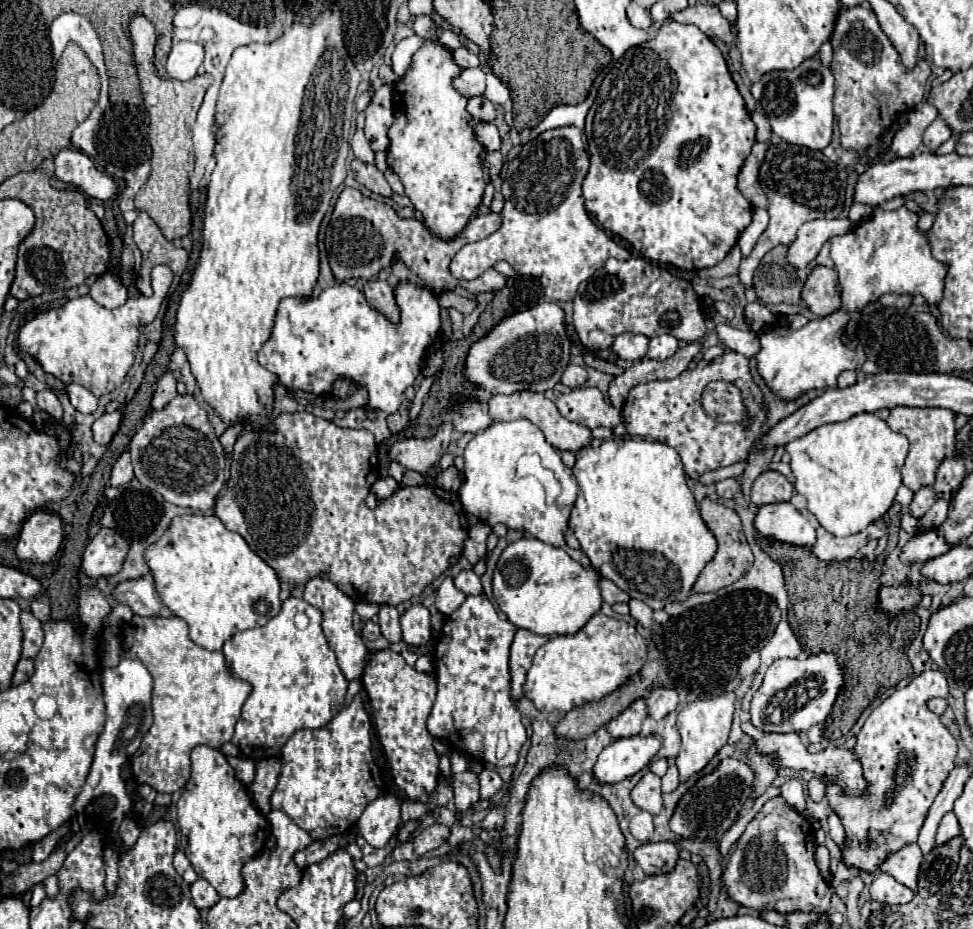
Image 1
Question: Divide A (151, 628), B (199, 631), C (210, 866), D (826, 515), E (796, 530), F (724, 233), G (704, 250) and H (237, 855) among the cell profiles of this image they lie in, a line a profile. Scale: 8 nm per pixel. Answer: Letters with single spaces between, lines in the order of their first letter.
A
B
C H
D
E
F G

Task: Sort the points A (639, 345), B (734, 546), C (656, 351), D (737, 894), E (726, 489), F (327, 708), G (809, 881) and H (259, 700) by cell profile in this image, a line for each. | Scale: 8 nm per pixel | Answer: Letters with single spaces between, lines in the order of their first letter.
A
B
C
D G
E
F H

